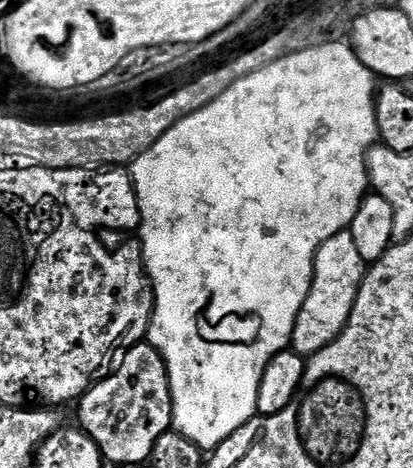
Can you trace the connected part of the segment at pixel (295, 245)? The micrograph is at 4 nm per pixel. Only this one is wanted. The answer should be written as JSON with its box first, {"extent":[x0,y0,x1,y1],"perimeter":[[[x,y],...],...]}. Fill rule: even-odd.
{"extent":[132,39,379,451],"perimeter":[[[341,39],[329,41],[327,45],[314,45],[310,49],[296,49],[271,65],[265,65],[252,75],[240,79],[220,99],[208,103],[200,111],[182,117],[152,147],[148,147],[132,162],[134,190],[140,207],[142,228],[142,264],[146,266],[146,276],[154,290],[154,310],[150,316],[148,343],[164,359],[168,367],[173,428],[183,433],[196,447],[203,451],[213,451],[228,439],[244,423],[248,423],[258,413],[260,383],[265,368],[276,355],[291,348],[296,327],[296,315],[308,299],[308,291],[314,278],[316,251],[332,235],[340,235],[349,230],[352,219],[360,203],[368,195],[370,176],[366,174],[366,154],[379,144],[376,123],[376,74],[354,53],[349,44]]]}

